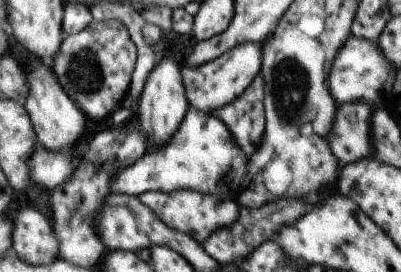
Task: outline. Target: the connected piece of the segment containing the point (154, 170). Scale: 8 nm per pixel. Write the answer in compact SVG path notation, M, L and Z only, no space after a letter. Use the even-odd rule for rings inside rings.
M189 106L179 129L172 133L162 147L158 147L155 151L146 151L144 157L134 165L114 175L112 194L128 193L128 195L140 196L148 191L168 192L188 189L219 196L229 195L232 194L234 185L241 188L240 179L243 180L245 177L247 159L234 145L226 125L220 119Z

